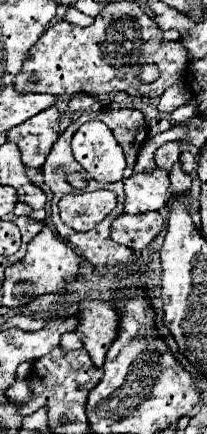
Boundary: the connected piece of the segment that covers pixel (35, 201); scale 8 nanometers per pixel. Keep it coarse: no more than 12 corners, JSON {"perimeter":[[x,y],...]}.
{"perimeter":[[34,183],[18,187],[20,201],[42,209],[46,193]]}

